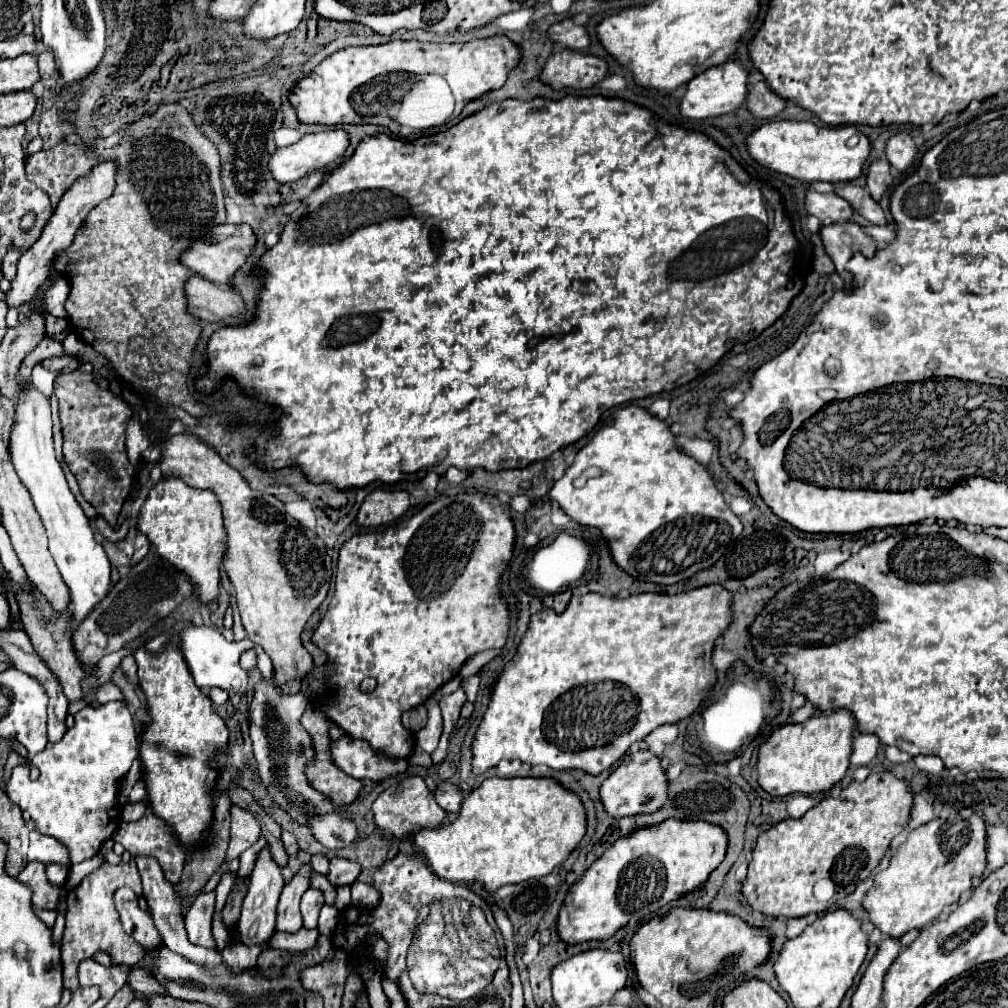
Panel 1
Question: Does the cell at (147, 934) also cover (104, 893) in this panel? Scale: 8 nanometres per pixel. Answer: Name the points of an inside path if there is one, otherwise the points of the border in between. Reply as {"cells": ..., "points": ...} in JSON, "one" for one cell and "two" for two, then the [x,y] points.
{"cells":"two","points":[[139,895],[135,894],[130,888],[119,888],[114,895],[115,906],[117,906],[126,933],[131,935],[147,952]]}

